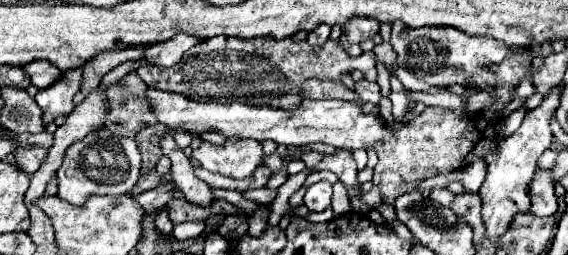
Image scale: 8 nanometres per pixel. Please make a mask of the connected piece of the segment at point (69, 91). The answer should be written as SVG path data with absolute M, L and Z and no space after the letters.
M71 68L63 72L57 82L37 92L35 102L41 106L43 120L47 120L47 124L61 114L67 116L73 110L73 96L81 88L81 76L83 68Z

